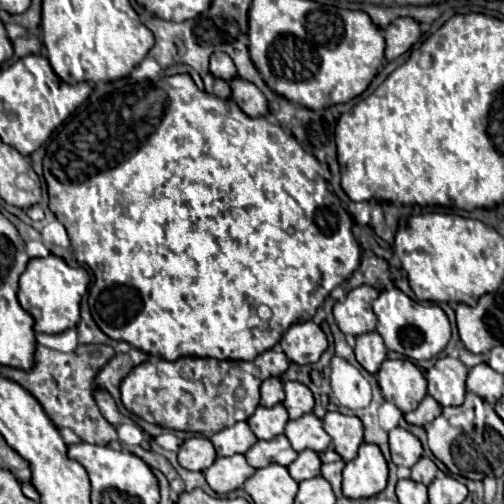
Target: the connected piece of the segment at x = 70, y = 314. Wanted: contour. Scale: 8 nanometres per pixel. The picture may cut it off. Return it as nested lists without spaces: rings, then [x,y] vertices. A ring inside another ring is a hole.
[[[47,256],[33,258],[19,280],[19,302],[35,318],[35,332],[59,334],[67,328],[75,328],[79,322],[79,302],[87,292],[89,274],[85,268],[71,268],[63,258]]]

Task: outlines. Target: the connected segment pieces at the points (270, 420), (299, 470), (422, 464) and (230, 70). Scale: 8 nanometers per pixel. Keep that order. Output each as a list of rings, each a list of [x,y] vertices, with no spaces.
[[[275,404],[271,408],[259,406],[253,412],[253,416],[247,420],[247,424],[251,426],[253,434],[259,440],[271,440],[271,438],[283,434],[287,420],[289,420],[289,416],[287,416],[287,410],[283,408],[283,404]]]
[[[303,450],[287,468],[289,468],[289,474],[293,476],[295,482],[303,482],[303,480],[315,478],[321,474],[321,460],[319,460],[317,452]]]
[[[421,458],[421,460],[411,468],[411,480],[421,482],[421,484],[425,484],[425,486],[429,486],[429,484],[433,482],[435,474],[437,474],[437,466],[435,466],[435,462],[433,462],[431,458]]]
[[[215,52],[211,56],[211,74],[215,78],[231,82],[237,76],[237,68],[235,68],[235,62],[231,60],[231,56],[227,56],[225,52]]]

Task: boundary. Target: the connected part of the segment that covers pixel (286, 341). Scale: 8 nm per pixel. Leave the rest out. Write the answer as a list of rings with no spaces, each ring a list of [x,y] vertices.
[[[301,322],[283,334],[279,346],[291,362],[313,364],[327,350],[327,338],[315,322]]]

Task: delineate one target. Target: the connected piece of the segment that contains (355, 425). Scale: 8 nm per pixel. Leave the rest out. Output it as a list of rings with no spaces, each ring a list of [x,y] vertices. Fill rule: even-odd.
[[[327,412],[323,418],[323,428],[331,436],[335,452],[345,462],[357,456],[357,450],[363,444],[363,424],[357,416],[345,416],[341,412]]]

